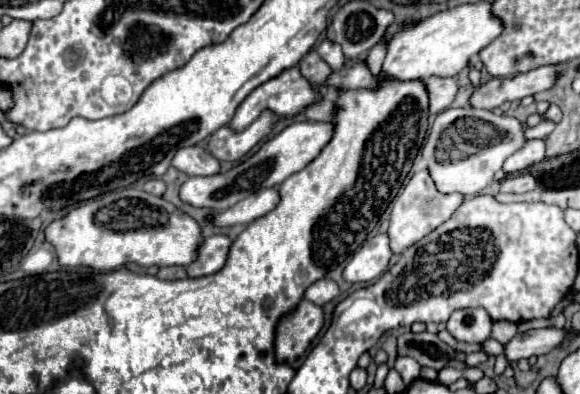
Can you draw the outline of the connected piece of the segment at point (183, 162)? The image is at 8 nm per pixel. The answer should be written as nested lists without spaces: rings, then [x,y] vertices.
[[[200,146],[178,150],[172,166],[186,172],[188,176],[214,176],[220,172],[220,162],[214,160],[214,156],[204,152]]]

